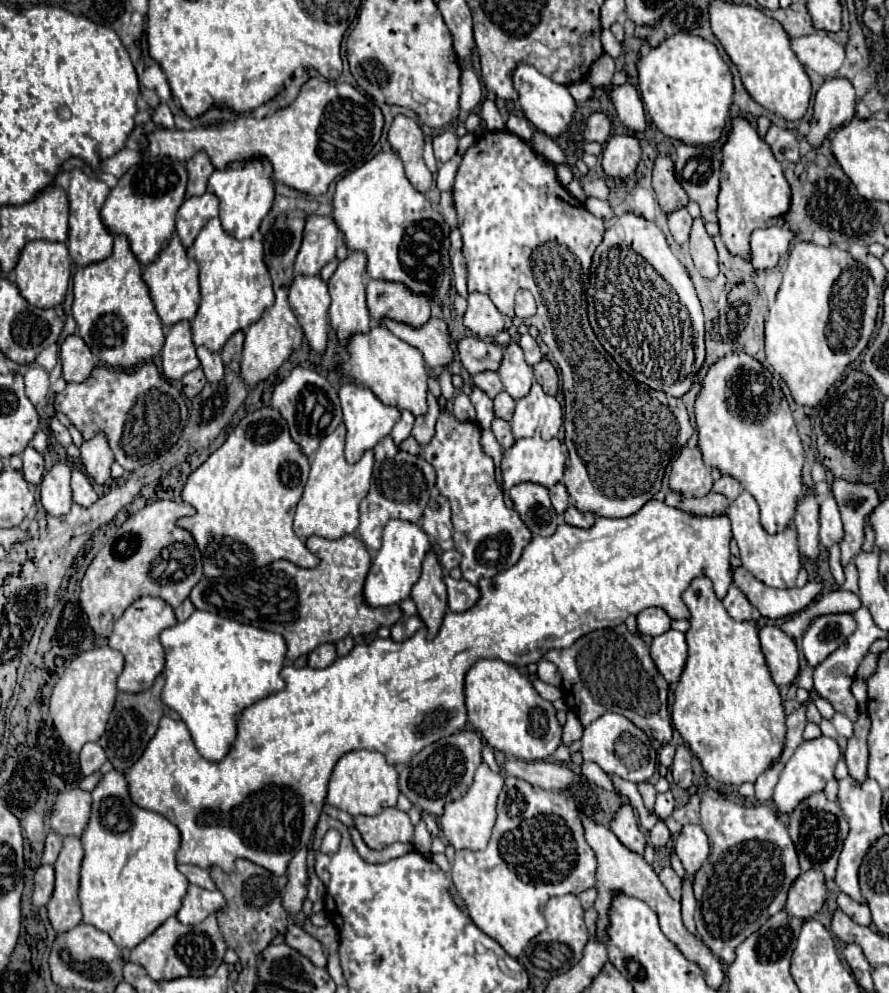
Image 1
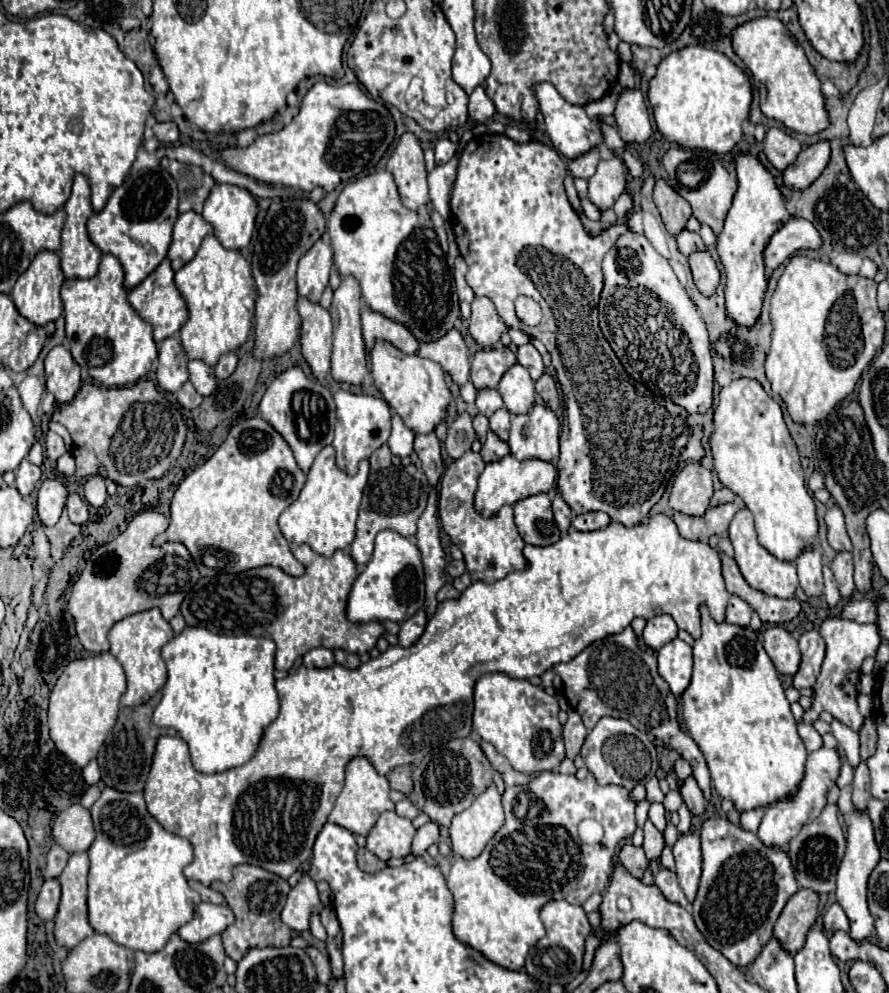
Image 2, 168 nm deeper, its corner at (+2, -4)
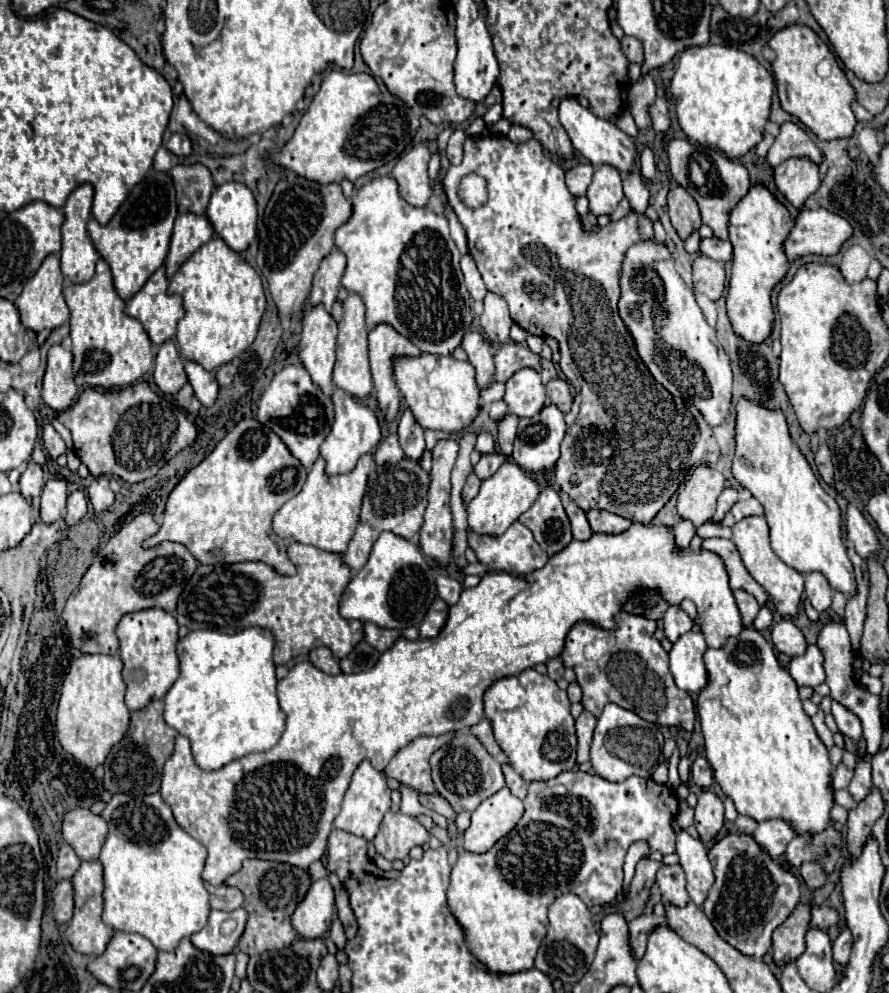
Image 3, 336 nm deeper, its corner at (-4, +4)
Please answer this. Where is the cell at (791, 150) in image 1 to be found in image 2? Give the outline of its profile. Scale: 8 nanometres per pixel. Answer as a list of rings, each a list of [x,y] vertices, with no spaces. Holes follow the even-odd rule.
[[[779,128],[767,130],[765,142],[763,142],[763,152],[765,152],[767,160],[773,164],[773,168],[777,168],[779,172],[785,170],[789,164],[793,164],[793,160],[801,152],[801,148],[803,146],[789,134],[785,134],[783,130],[779,130]]]

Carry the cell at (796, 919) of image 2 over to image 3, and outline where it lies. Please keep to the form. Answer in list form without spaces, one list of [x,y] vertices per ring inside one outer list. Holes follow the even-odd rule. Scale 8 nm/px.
[[[799,902],[791,916],[773,932],[773,958],[777,966],[797,960],[805,952],[805,934],[811,924],[811,904]]]

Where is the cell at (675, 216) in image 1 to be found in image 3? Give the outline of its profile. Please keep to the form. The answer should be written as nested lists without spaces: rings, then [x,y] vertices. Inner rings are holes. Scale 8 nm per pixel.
[[[701,238],[699,252],[713,258],[713,260],[731,260],[731,244],[719,238]]]

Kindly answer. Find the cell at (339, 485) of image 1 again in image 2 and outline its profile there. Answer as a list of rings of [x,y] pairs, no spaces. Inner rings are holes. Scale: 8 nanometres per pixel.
[[[325,446],[315,458],[301,496],[279,516],[279,530],[287,542],[307,544],[321,556],[331,556],[335,550],[345,550],[355,538],[355,522],[361,504],[361,494],[369,476],[369,460],[359,462],[359,472],[347,476],[335,466],[335,452]]]

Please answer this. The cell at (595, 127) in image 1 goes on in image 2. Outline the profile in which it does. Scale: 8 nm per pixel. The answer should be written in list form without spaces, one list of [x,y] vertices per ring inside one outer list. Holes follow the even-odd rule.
[[[593,148],[589,150],[587,154],[575,158],[575,160],[569,160],[569,172],[573,178],[585,178],[589,180],[593,174],[595,174],[595,168],[597,168],[597,162],[599,162],[599,150]]]

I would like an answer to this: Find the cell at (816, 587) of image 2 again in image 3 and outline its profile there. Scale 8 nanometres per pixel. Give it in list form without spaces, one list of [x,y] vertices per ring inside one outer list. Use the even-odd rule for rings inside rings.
[[[809,572],[805,576],[805,596],[811,600],[815,610],[827,610],[831,606],[833,590],[821,572]]]

